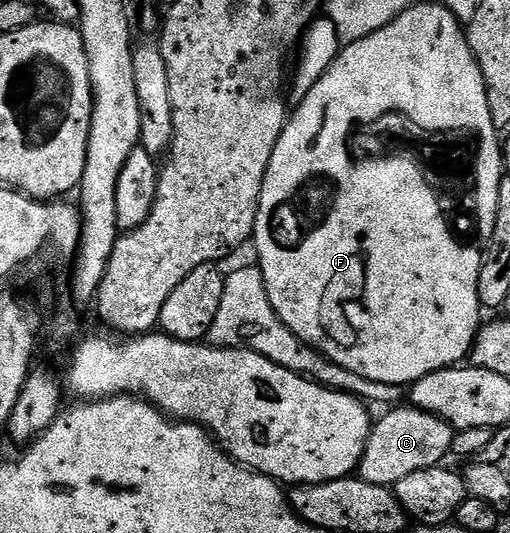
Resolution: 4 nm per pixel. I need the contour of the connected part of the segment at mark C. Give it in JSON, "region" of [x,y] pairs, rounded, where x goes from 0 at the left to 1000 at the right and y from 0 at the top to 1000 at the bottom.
{"region":[[[784,758],[763,767],[731,797],[722,831],[702,876],[702,893],[725,908],[775,916],[780,901],[827,878],[851,878],[886,852],[886,799],[857,777],[820,769],[806,758]]]}

